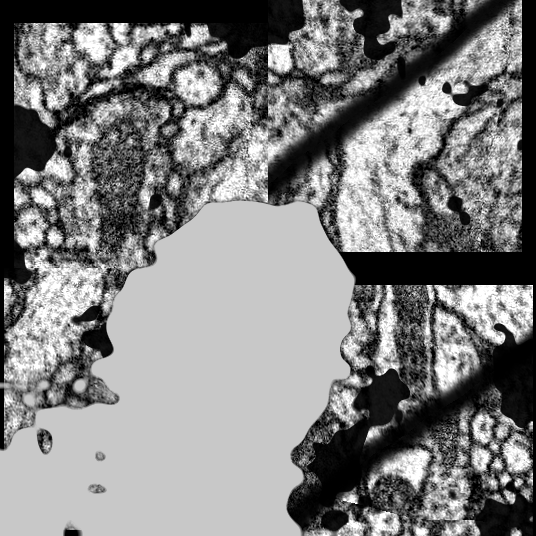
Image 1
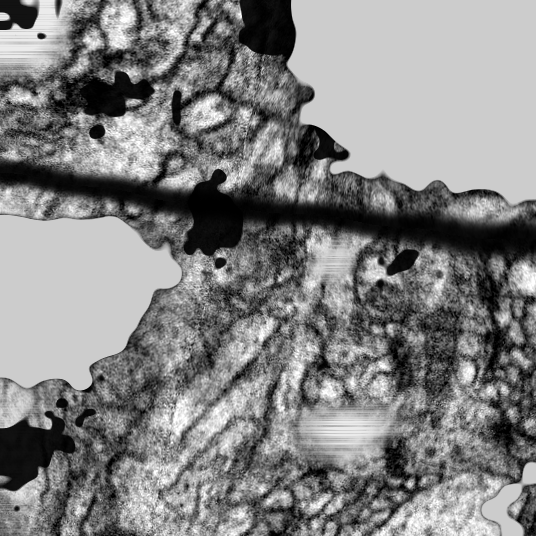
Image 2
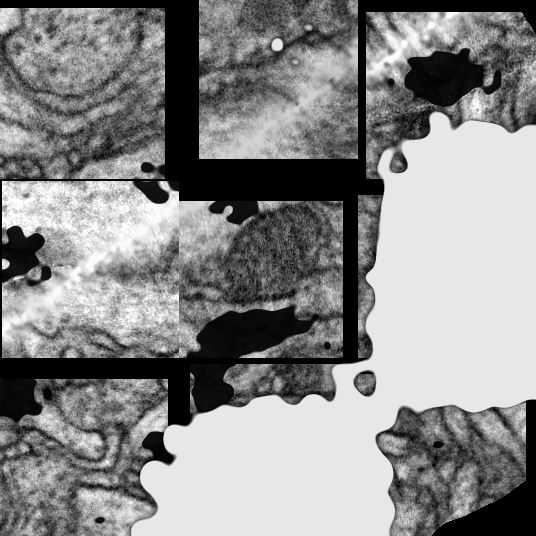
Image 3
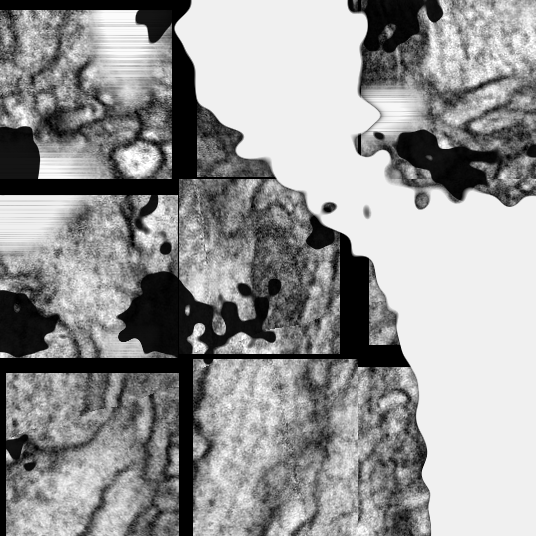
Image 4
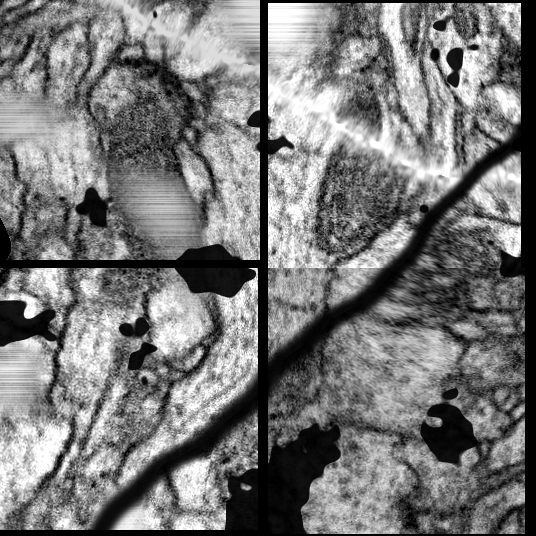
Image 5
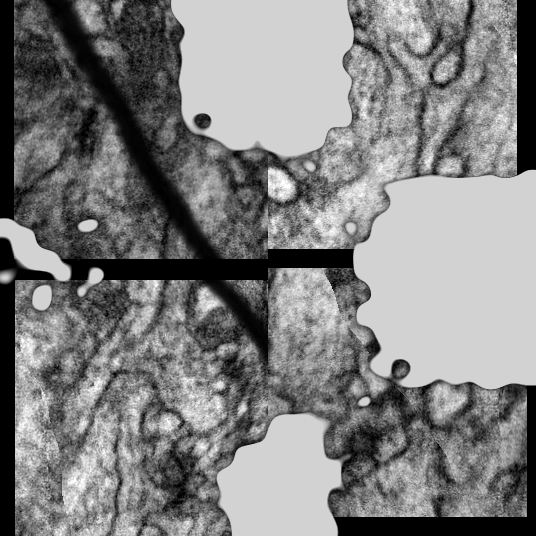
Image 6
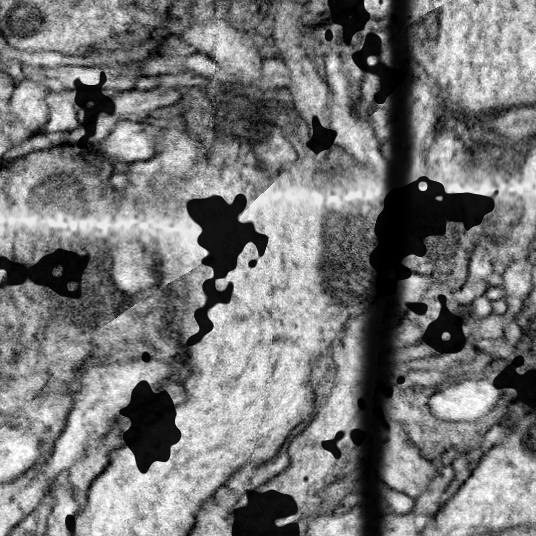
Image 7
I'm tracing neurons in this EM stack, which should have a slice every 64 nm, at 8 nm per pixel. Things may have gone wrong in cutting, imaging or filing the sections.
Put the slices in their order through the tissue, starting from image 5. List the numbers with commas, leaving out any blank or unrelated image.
5, 7, 1, 3, 4, 6, 2

